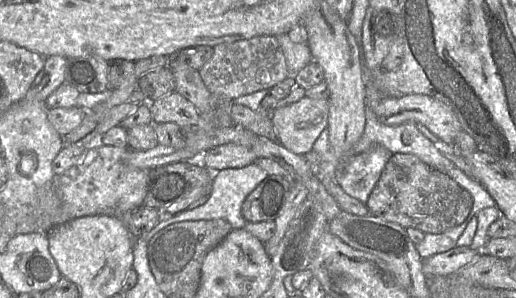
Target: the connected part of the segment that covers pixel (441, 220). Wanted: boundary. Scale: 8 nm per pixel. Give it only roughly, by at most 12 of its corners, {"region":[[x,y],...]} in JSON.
{"region":[[393,154],[366,206],[404,229],[461,224],[472,199],[413,154]]}

